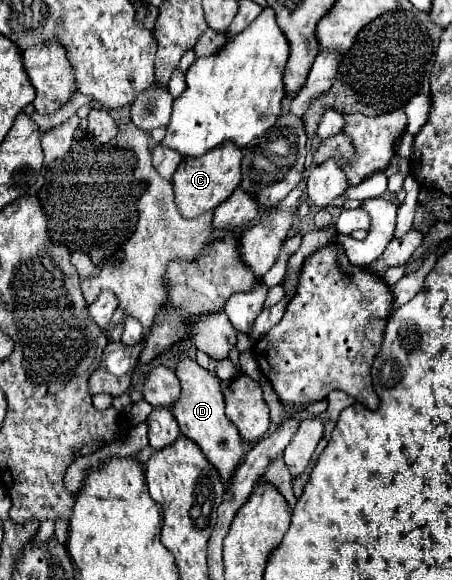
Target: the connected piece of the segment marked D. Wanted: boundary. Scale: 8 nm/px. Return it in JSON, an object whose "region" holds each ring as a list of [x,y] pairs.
{"region":[[[182,358],[176,364],[176,376],[182,384],[182,392],[180,392],[180,398],[172,406],[172,412],[176,416],[176,422],[180,424],[180,432],[184,436],[188,436],[190,440],[194,440],[202,448],[206,458],[220,472],[222,480],[228,482],[228,478],[234,474],[234,470],[240,462],[244,444],[242,444],[238,430],[234,428],[234,424],[230,424],[230,420],[224,414],[224,398],[222,398],[220,378],[210,374],[206,368],[202,368],[192,358]]]}

